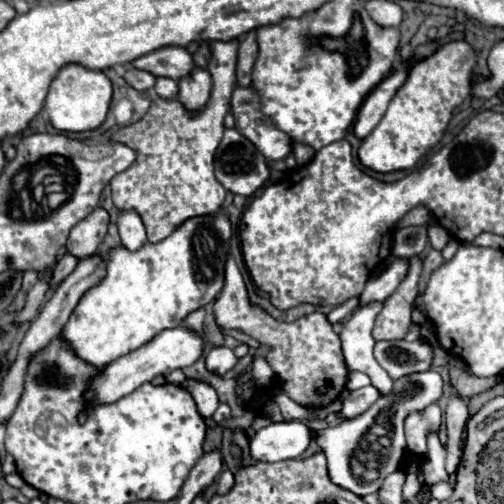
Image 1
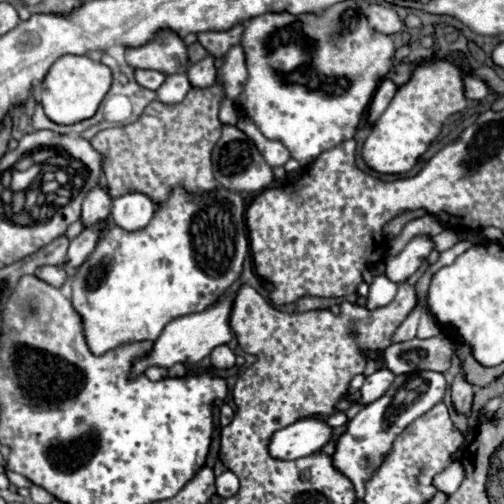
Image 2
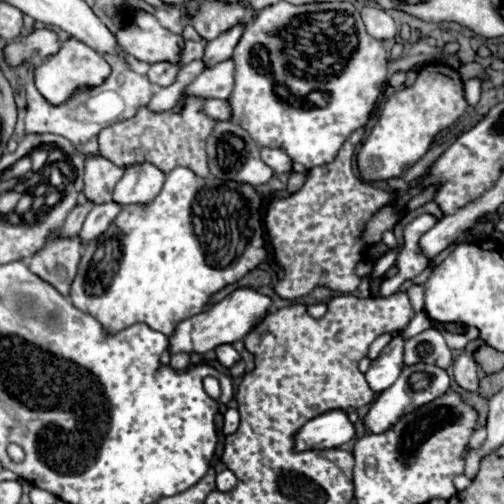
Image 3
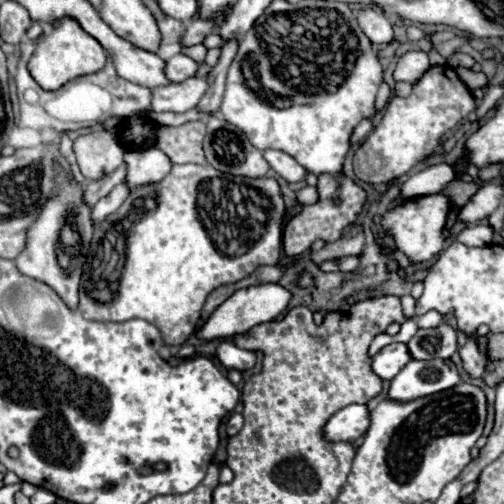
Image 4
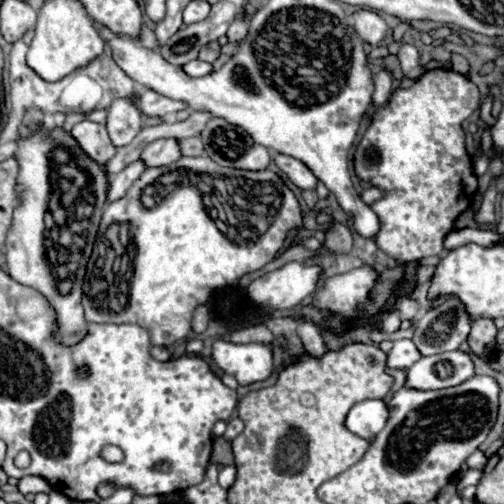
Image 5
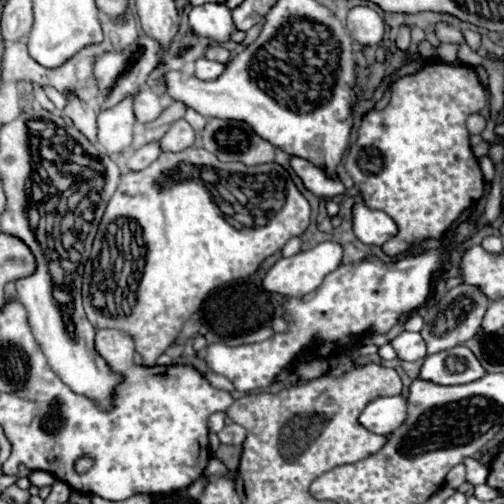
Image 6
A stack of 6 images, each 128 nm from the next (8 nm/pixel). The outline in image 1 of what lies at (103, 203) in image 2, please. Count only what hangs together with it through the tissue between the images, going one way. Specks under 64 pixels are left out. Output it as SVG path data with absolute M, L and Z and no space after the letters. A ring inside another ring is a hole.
M96 208L92 216L86 216L84 220L80 220L80 224L76 224L76 228L70 230L70 238L66 242L68 254L72 254L78 260L94 254L106 236L108 218L110 216L104 208Z

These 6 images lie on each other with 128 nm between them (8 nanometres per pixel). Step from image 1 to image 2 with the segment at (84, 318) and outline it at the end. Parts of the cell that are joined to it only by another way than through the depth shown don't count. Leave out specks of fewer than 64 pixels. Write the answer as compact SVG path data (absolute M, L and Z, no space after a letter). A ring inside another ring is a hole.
M178 188L166 204L156 208L148 228L140 232L124 232L122 228L112 226L74 276L72 306L82 318L90 352L102 356L124 344L144 340L154 342L168 322L212 306L222 292L238 280L242 262L248 256L244 214L244 200L236 192L218 188L210 194L190 196Z

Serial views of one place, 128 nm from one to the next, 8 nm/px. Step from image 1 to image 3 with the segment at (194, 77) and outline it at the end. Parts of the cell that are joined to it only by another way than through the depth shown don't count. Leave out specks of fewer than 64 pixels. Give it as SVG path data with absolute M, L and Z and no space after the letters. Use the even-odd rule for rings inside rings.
M240 24L240 26L232 28L232 32L224 32L224 36L218 36L216 40L208 42L208 44L206 44L204 58L202 58L204 64L206 64L208 68L212 68L212 66L216 66L218 62L228 60L228 58L232 56L232 52L234 52L234 48L236 48L242 32L244 32L244 26Z

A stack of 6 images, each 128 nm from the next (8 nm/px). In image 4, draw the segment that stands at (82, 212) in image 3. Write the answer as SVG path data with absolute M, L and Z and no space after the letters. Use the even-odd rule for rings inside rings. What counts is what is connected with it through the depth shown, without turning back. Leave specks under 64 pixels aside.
M124 166L120 168L120 170L116 170L116 172L112 172L110 176L104 176L104 178L100 178L98 182L94 182L94 180L88 180L86 182L86 188L84 188L84 204L86 206L94 206L100 198L104 198L114 186L118 186L120 182L124 180Z

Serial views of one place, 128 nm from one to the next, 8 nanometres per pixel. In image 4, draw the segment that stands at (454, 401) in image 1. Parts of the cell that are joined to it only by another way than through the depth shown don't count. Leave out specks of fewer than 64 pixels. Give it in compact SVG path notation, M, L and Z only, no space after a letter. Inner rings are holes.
M468 336L468 342L458 350L460 358L462 358L462 366L464 370L468 372L468 376L472 380L480 378L484 374L484 368L486 368L486 358L478 352L478 346L476 346L476 338L474 336Z

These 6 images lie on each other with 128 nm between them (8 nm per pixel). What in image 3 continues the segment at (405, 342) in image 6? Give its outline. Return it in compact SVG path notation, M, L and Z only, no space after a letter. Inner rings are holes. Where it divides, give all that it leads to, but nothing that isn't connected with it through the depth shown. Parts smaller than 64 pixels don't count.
M394 334L390 344L370 364L370 368L366 372L366 382L374 394L388 390L398 380L402 366L404 366L402 350L404 350L404 338L402 338L402 334Z

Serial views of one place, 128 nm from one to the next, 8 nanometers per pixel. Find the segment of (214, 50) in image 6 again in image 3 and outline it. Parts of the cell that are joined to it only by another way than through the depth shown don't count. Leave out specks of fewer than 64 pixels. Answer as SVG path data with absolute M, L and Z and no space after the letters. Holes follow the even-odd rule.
M186 42L184 50L182 50L182 64L188 64L192 60L200 60L204 54L204 42Z

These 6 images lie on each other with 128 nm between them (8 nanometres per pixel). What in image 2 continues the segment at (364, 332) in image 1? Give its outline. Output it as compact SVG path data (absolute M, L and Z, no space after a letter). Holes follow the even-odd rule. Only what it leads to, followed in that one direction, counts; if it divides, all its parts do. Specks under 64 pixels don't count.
M376 276L374 282L370 284L370 294L366 298L366 308L368 310L376 310L376 308L382 308L386 304L392 302L392 298L396 296L396 284L392 284L386 276Z

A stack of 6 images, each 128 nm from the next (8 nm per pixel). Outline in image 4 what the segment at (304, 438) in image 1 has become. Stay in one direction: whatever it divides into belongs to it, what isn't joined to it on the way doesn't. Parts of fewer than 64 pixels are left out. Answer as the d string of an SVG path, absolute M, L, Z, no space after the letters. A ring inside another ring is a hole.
M350 404L338 410L324 426L324 438L330 442L356 442L368 430L368 408Z

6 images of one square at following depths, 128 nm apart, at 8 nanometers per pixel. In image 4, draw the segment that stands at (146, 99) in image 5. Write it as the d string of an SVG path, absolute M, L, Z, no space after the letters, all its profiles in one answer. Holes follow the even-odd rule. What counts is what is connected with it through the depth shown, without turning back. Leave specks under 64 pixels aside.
M192 76L178 84L160 86L152 94L154 112L188 112L208 90L208 76Z

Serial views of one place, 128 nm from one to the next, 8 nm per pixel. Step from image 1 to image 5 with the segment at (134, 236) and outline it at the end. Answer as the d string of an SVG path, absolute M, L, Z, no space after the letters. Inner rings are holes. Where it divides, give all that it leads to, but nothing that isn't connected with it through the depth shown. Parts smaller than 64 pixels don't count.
M156 140L148 144L140 154L140 160L144 162L146 168L168 166L178 158L180 158L180 148L176 148L176 140Z

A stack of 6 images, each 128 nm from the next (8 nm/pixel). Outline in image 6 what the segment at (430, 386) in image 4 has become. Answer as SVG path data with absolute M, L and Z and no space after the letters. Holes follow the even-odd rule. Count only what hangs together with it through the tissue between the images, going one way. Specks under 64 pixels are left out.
M456 346L432 356L426 356L418 378L450 386L450 384L468 384L482 378L486 372L476 360L476 356L466 346Z

